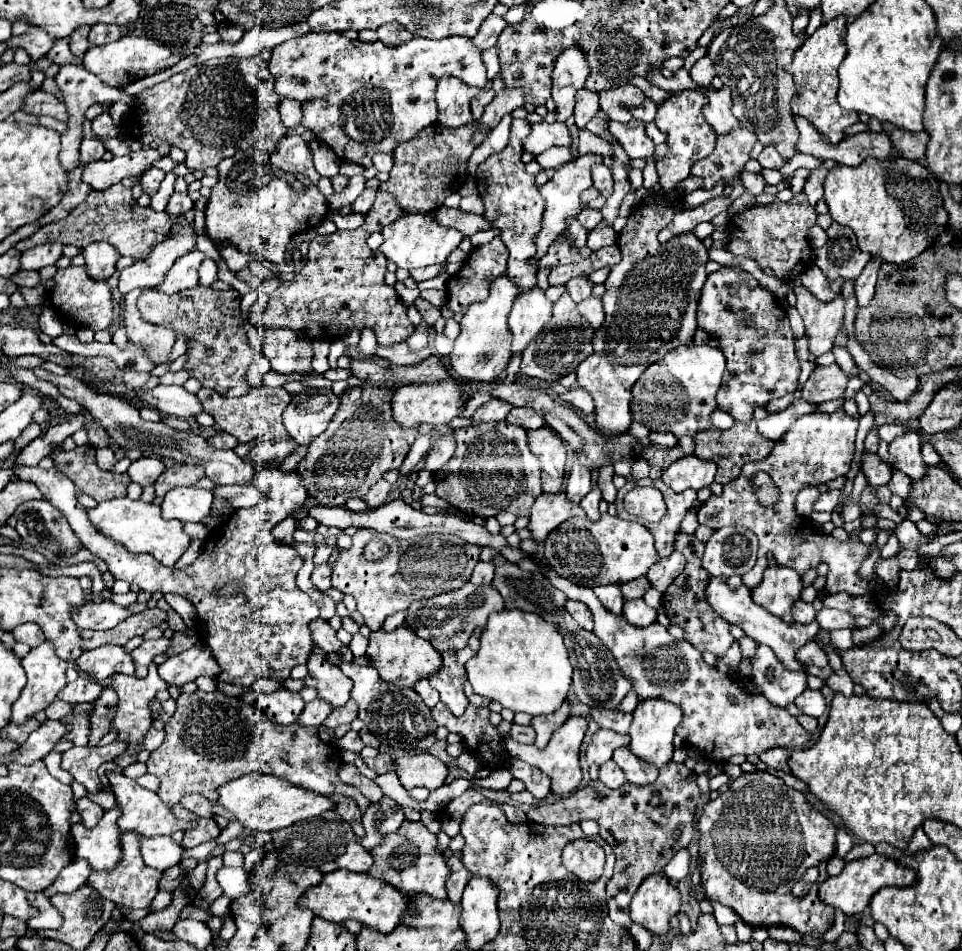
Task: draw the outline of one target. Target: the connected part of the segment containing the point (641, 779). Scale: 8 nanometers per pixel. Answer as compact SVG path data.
M626 746L618 748L612 758L614 758L614 762L626 772L628 782L632 782L632 784L636 784L636 786L650 784L650 782L654 782L656 776L658 776L656 766L648 766L646 762L640 762L640 758L636 758Z

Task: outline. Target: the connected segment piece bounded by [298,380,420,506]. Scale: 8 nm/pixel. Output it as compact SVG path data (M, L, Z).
M402 380L386 384L362 384L358 388L348 388L340 398L342 404L326 432L312 440L306 458L298 464L302 482L308 494L318 500L318 504L344 506L348 498L364 498L364 494L384 476L384 472L402 466L420 430L420 426L396 426L396 420L392 418L388 394L392 394L396 386L404 384L408 382Z

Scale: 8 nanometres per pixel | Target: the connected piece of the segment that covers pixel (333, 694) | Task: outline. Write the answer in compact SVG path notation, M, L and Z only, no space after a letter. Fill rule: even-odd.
M320 646L312 648L308 660L308 676L304 682L306 686L316 688L318 698L330 702L334 708L344 706L350 698L352 680L340 670L340 666L334 666L326 660L326 652Z

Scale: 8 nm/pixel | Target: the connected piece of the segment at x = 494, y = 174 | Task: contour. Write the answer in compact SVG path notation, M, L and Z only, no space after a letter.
M512 120L510 142L504 150L486 158L476 170L478 194L484 202L484 216L492 222L494 228L500 230L500 238L504 240L510 258L508 258L508 278L520 286L520 290L528 290L536 284L536 266L528 264L534 256L536 248L532 238L542 230L542 212L544 198L538 192L536 180L526 172L526 164L522 162L522 142L528 138L530 122L528 120Z

